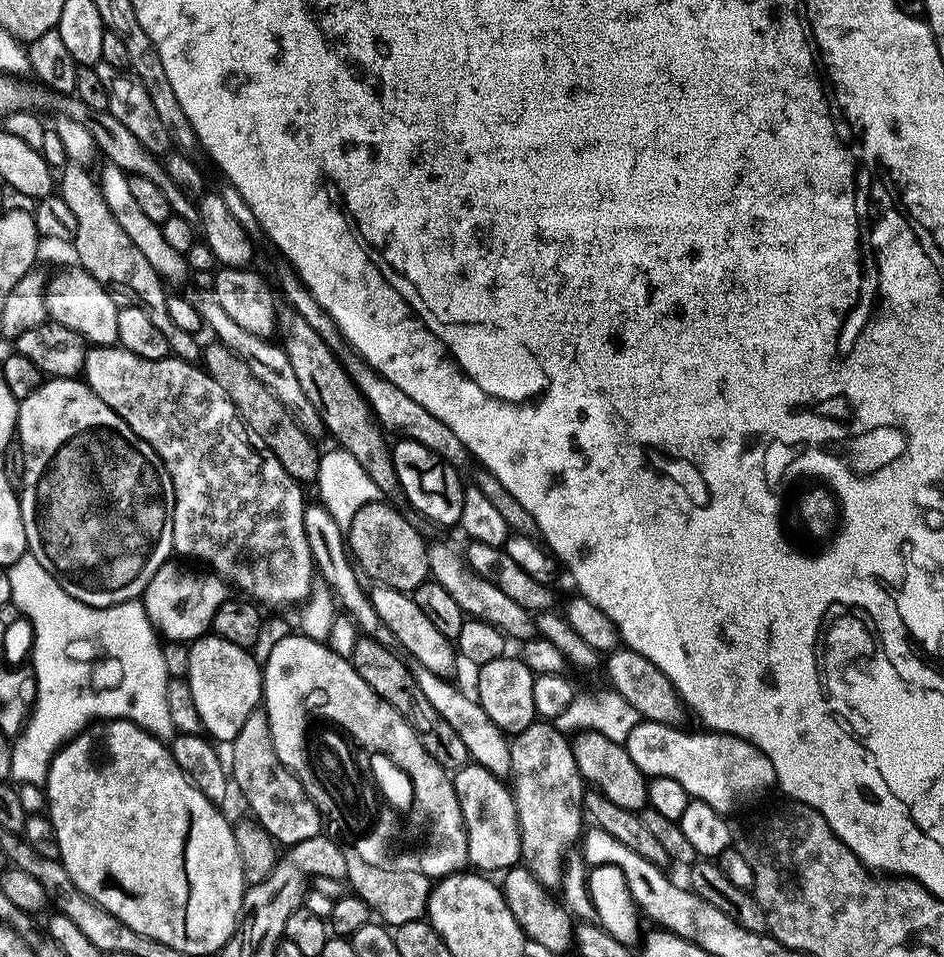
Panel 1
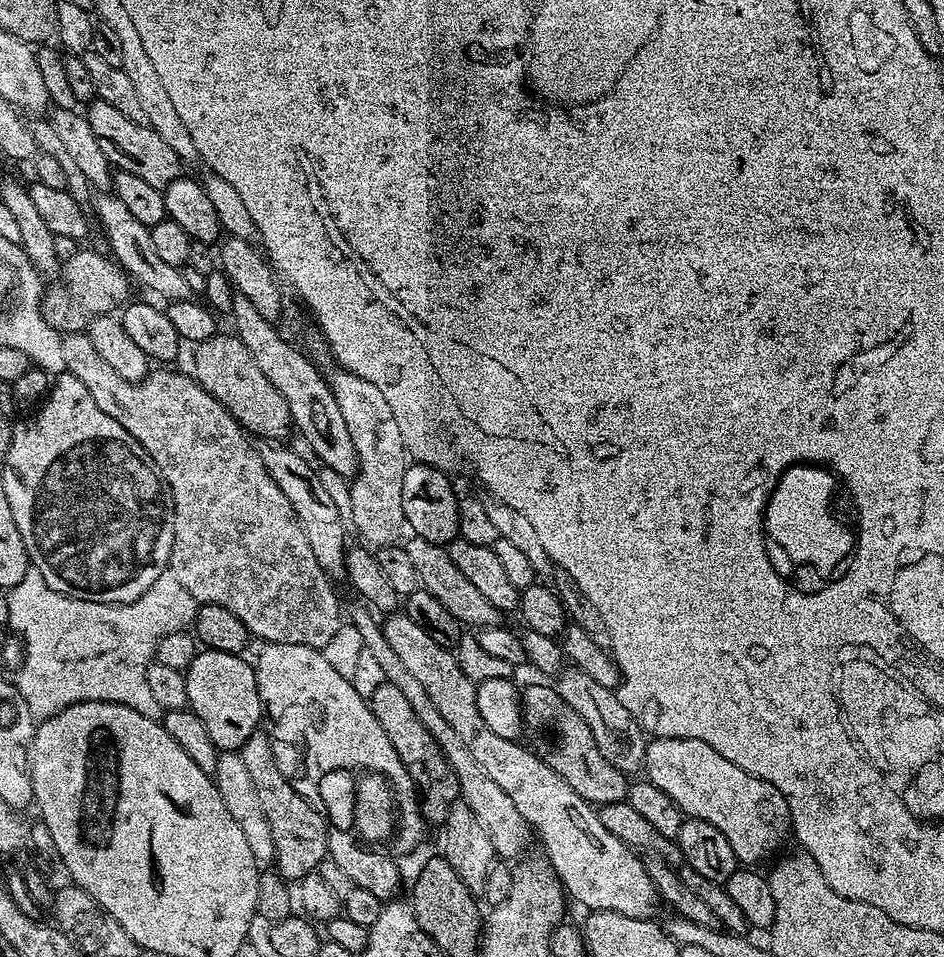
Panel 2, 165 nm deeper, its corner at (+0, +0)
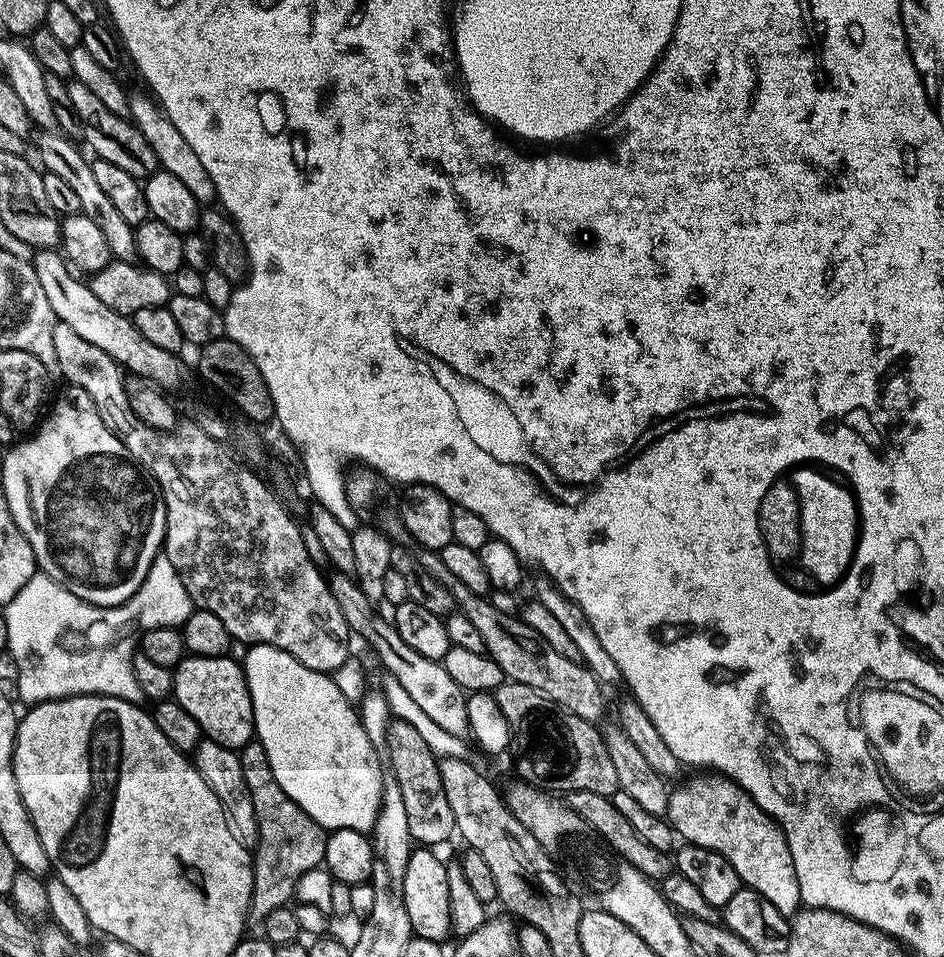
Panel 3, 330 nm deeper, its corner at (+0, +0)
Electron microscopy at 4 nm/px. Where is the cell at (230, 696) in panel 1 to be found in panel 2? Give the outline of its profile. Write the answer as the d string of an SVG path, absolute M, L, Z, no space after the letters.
M197 651L186 673L186 694L188 707L202 718L202 722L206 722L206 731L221 752L237 751L246 738L261 727L262 705L256 685L256 669L243 655Z

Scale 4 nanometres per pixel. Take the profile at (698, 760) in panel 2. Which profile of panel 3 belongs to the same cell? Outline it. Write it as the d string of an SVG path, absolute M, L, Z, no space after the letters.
M716 774L713 775L713 780L692 780L685 788L680 789L678 792L673 791L668 798L668 811L666 813L666 819L669 824L672 825L672 829L676 831L677 837L681 841L693 844L694 846L702 846L706 850L714 850L718 854L722 854L722 858L726 858L726 862L730 862L730 866L734 866L734 870L738 874L741 885L746 888L752 888L758 894L762 894L762 898L766 898L766 902L770 902L778 909L778 914L787 916L789 918L796 915L797 912L801 911L802 905L800 902L800 891L798 890L798 874L794 874L794 858L790 854L790 846L786 842L784 832L780 828L779 824L772 819L771 816L765 815L764 811L755 804L747 792L743 792L737 784L733 783L732 780L723 778Z

